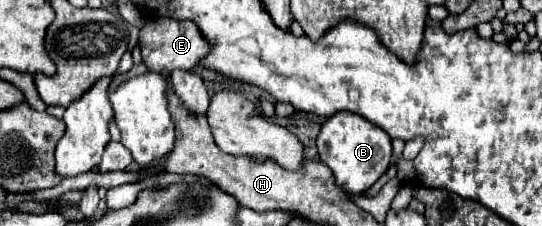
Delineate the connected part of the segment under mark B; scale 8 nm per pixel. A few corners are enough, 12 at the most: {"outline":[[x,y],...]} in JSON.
{"outline":[[368,119],[322,123],[320,161],[360,195],[388,169],[392,145]]}

